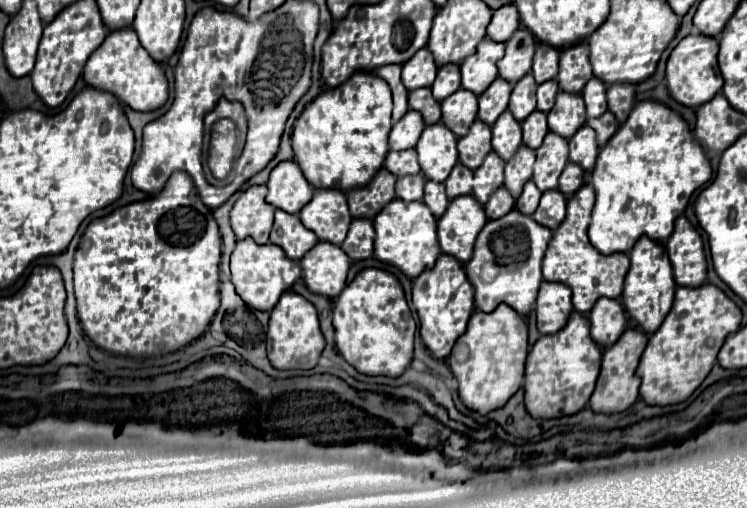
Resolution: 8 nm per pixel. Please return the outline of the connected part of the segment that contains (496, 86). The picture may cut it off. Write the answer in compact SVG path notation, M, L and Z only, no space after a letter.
M502 77L494 79L494 83L478 97L478 119L484 121L486 125L492 125L500 113L506 111L508 101L510 101L510 91L512 85L508 81L504 81Z

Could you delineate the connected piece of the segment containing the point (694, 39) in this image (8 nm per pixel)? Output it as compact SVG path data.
M688 35L674 47L668 59L668 67L666 67L666 85L668 85L670 95L678 103L686 107L698 107L710 101L722 89L724 81L718 71L716 55L718 55L718 41L706 35Z

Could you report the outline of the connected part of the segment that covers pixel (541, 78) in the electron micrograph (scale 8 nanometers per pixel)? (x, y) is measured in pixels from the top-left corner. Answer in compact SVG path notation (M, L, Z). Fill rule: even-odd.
M540 43L536 47L532 73L534 73L534 79L536 79L538 85L556 77L556 73L558 73L558 57L560 57L560 51L550 47L550 45Z

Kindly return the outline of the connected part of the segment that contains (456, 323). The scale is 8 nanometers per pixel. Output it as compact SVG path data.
M440 255L432 269L426 269L414 279L412 303L420 319L420 337L436 359L446 359L456 339L466 331L468 319L474 313L474 287L468 277L464 279L464 267L452 255Z

